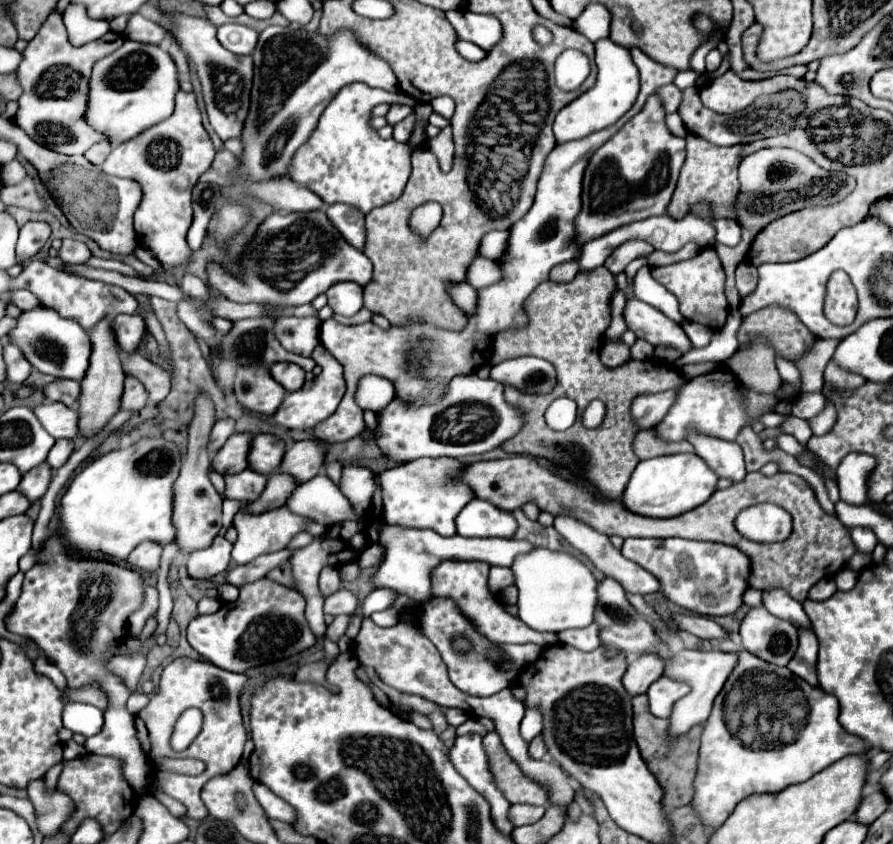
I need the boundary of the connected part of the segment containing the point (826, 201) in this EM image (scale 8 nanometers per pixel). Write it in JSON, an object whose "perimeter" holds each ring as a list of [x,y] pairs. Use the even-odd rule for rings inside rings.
{"perimeter":[[[759,149],[747,155],[743,159],[743,165],[739,165],[739,183],[741,183],[741,191],[735,199],[735,213],[737,213],[737,223],[741,225],[743,231],[741,243],[731,248],[719,243],[714,245],[729,283],[725,287],[725,295],[729,307],[735,310],[742,301],[736,288],[735,271],[739,263],[745,259],[755,235],[765,225],[787,213],[799,211],[809,205],[833,205],[841,201],[847,193],[851,193],[855,185],[855,181],[849,175],[841,171],[825,171],[795,149]]]}

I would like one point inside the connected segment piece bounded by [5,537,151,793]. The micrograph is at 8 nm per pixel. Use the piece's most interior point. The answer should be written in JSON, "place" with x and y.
{"place":[71,608]}

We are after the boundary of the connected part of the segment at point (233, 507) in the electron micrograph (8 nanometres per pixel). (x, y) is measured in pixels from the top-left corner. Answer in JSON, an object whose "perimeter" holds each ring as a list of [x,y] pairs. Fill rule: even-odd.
{"perimeter":[[[225,499],[225,501],[223,501],[223,527],[225,527],[225,529],[231,527],[233,517],[237,515],[239,509],[241,509],[239,501],[233,501],[233,499]]]}

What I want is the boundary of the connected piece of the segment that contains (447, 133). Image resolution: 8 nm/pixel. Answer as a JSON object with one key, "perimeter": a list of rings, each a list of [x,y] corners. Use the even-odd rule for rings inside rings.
{"perimeter":[[[445,127],[439,131],[437,137],[427,141],[427,149],[431,153],[435,153],[435,157],[439,159],[439,167],[441,171],[449,173],[451,171],[451,163],[453,163],[453,139],[451,139],[451,127]]]}

